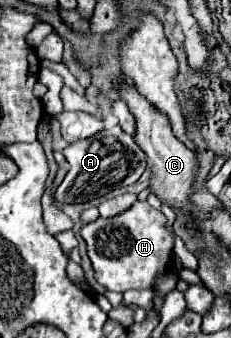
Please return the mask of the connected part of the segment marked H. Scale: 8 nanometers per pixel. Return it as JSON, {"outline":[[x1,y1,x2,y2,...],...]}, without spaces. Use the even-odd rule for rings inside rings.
{"outline":[[136,201,124,213,96,221,82,227,80,235,88,243,88,257,96,271,96,281,108,291,128,291,128,289,150,289,158,275,164,275,168,267,172,269,172,247,174,231,160,209,150,207,146,201]]}

